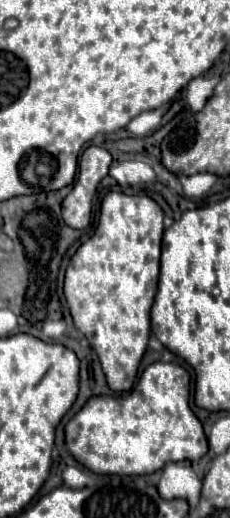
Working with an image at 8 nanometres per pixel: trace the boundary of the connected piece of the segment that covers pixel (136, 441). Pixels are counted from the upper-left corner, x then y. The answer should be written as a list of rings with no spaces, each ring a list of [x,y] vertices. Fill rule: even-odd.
[[[154,362],[144,368],[138,384],[126,396],[92,396],[66,424],[66,446],[72,456],[96,474],[140,476],[160,470],[168,462],[200,460],[208,442],[200,420],[190,410],[190,374],[176,362]]]

